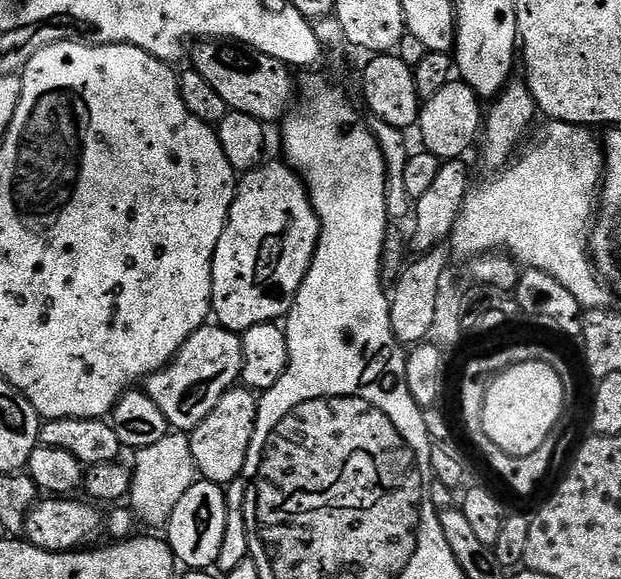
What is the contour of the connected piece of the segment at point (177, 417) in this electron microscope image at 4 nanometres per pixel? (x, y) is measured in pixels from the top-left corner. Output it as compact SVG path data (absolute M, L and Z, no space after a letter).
M204 325L184 341L178 354L166 366L146 376L144 390L175 432L189 433L216 409L216 401L239 382L241 374L241 334L217 325Z

